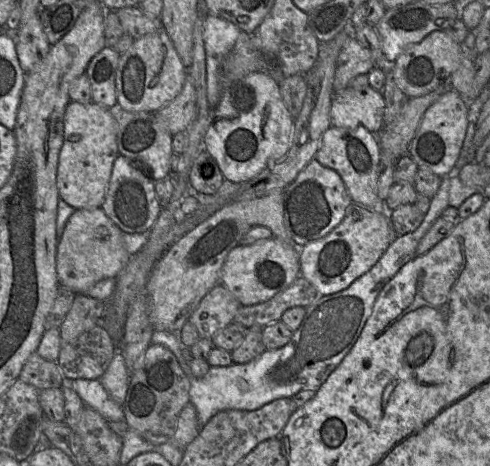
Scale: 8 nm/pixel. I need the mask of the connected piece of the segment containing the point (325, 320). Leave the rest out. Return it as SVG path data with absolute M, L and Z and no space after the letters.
M449 176L442 177L439 189L432 197L430 208L420 226L410 233L397 235L370 270L346 289L321 296L306 307L301 325L282 348L265 350L256 359L245 364L210 366L204 377L195 378L187 363L191 359L190 347L182 347L177 333L154 331L151 344L159 344L169 349L189 378L189 403L196 409L200 427L220 411L254 411L274 400L292 398L303 390L317 391L354 347L384 286L408 261L417 256L416 248L419 241L433 222L441 216L443 210L449 206L449 189Z

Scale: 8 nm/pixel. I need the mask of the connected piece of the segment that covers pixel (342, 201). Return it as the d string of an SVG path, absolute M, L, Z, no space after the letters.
M315 158L311 160L284 191L285 226L295 246L302 247L327 235L343 220L351 204L353 200L340 175Z

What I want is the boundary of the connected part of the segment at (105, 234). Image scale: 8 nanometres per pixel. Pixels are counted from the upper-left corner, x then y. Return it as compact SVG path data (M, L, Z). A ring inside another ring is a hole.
M102 208L75 210L57 244L56 269L60 286L84 294L99 281L116 278L131 258L124 246L123 234Z

